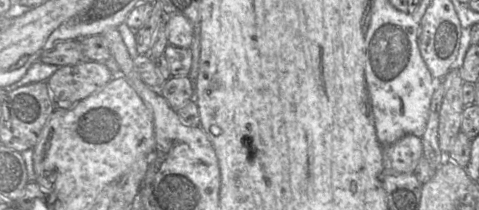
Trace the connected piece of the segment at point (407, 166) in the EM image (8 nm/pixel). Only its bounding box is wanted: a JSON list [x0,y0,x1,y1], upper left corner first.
[382,134,423,173]

